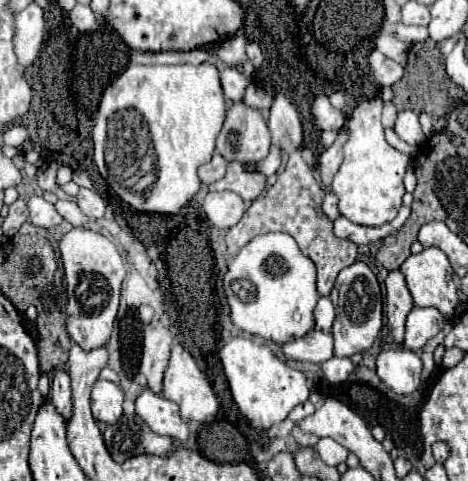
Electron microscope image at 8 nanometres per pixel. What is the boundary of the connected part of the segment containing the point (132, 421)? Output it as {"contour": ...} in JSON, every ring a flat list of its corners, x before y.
{"contour":[[122,416,118,422,106,426,104,430,104,444,108,448,108,452,112,454,112,458,116,462,124,462,136,454,156,454,156,456,164,456,172,450,174,440,170,436,160,436,156,432,152,432,148,428,148,424,140,418,140,416]]}

